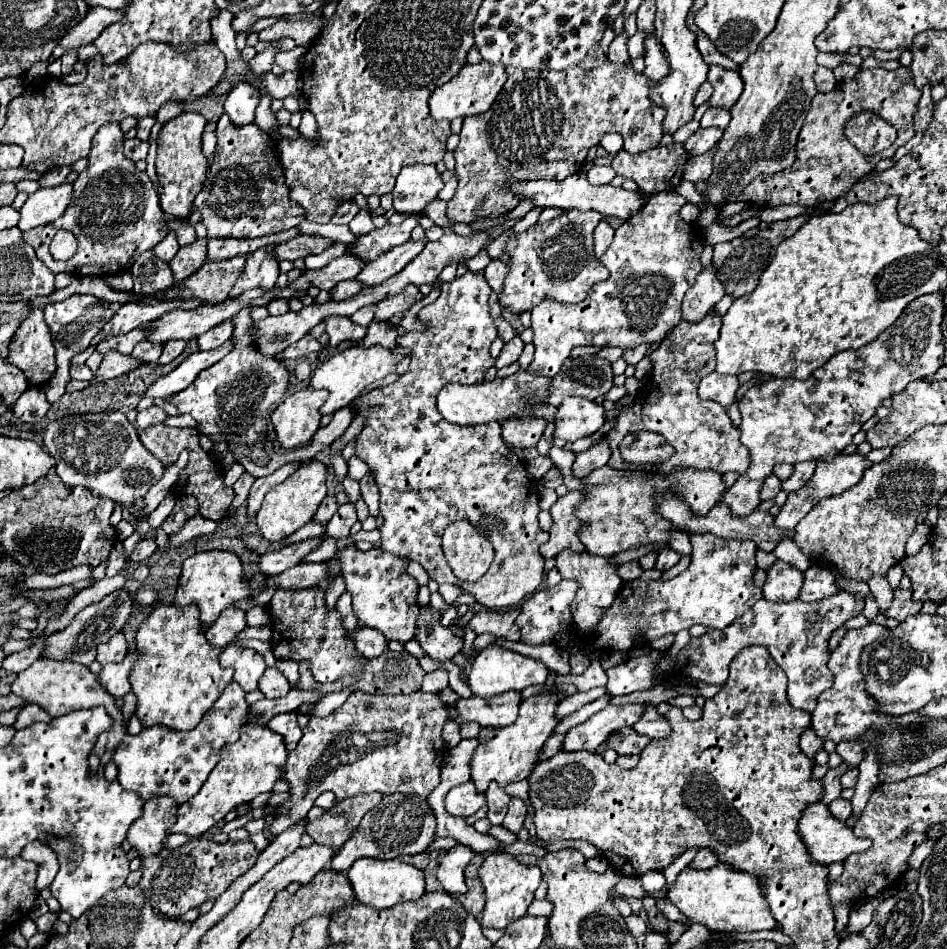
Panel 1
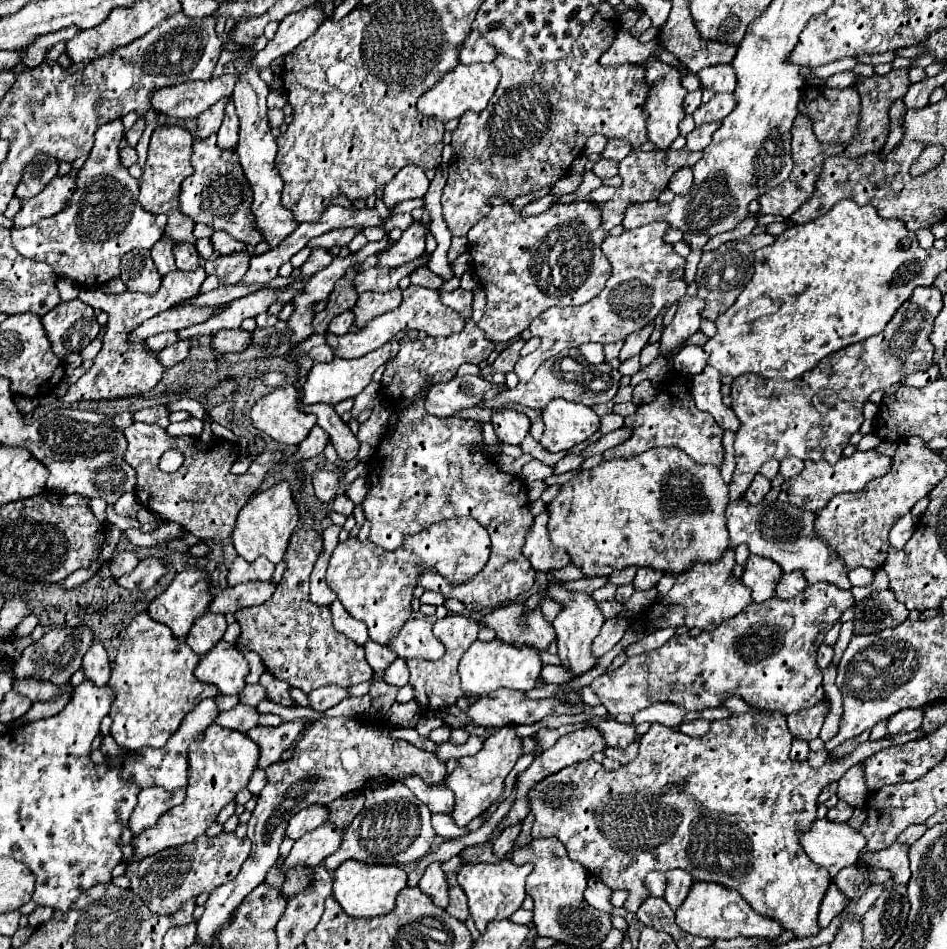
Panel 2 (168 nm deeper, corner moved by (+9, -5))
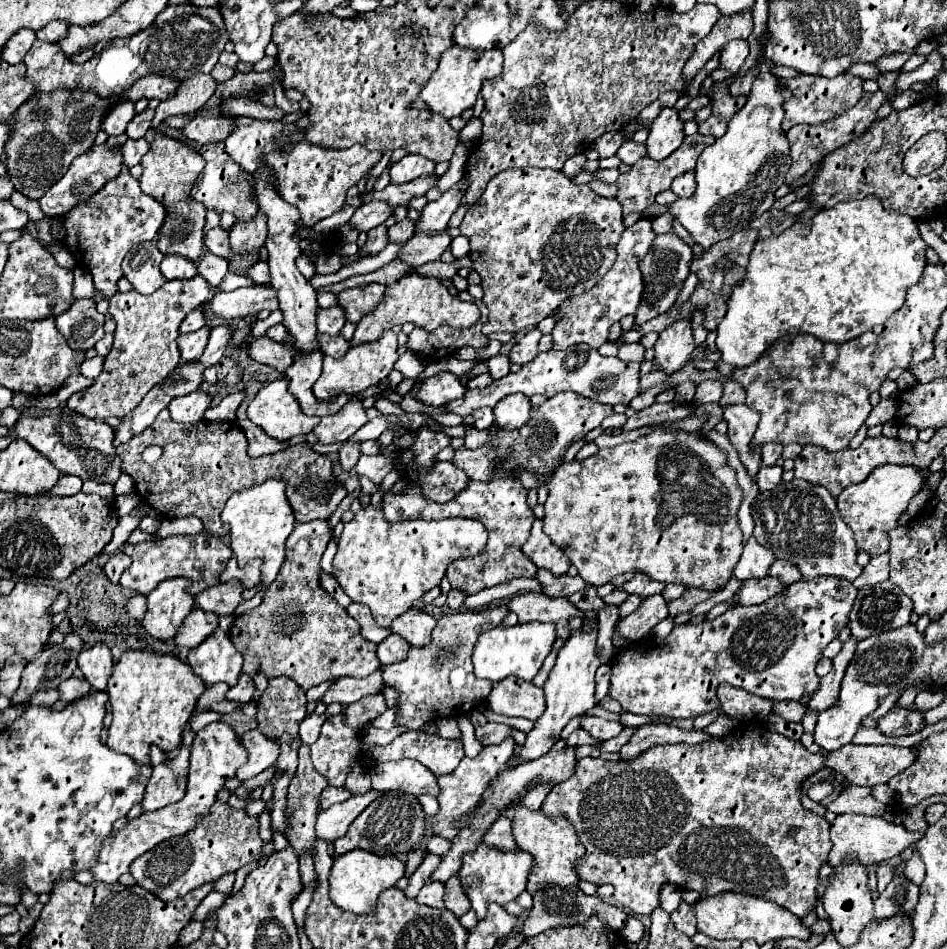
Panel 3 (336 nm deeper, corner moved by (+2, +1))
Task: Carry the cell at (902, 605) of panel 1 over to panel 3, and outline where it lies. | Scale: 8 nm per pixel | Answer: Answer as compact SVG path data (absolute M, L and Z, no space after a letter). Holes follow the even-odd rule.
M890 579L872 587L864 587L858 591L856 603L852 607L852 615L850 615L850 631L856 639L866 639L866 637L876 637L884 631L892 631L896 627L902 627L910 621L912 615L912 599L908 599L908 595L904 595L900 591L900 587L896 587Z

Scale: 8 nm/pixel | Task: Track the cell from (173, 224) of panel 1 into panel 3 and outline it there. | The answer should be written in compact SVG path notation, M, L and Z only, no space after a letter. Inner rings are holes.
M206 251L204 257L200 257L196 267L198 267L198 275L202 275L212 287L216 287L222 281L222 277L228 273L228 261L212 255L210 251Z

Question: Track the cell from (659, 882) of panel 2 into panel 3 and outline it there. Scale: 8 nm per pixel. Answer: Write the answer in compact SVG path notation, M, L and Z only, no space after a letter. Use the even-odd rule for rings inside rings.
M666 883L666 885L662 887L662 891L660 891L660 907L662 907L664 911L672 913L672 911L680 905L680 901L682 901L682 891L680 891L676 885Z

